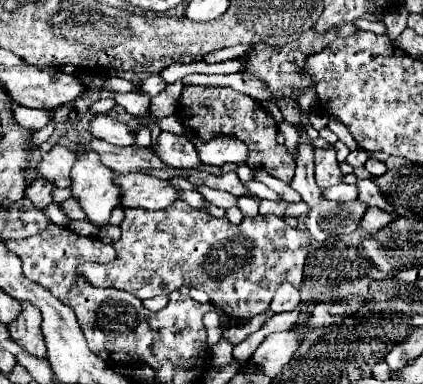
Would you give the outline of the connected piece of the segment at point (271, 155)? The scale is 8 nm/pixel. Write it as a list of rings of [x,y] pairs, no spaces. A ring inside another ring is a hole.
[[[185,85],[179,97],[179,111],[181,123],[195,133],[199,139],[209,141],[217,135],[229,135],[241,139],[249,149],[247,163],[251,167],[263,167],[269,175],[291,183],[295,165],[287,155],[287,149],[275,141],[277,137],[277,123],[275,119],[263,109],[263,105],[247,95],[241,95],[229,87],[199,87],[199,85]]]

